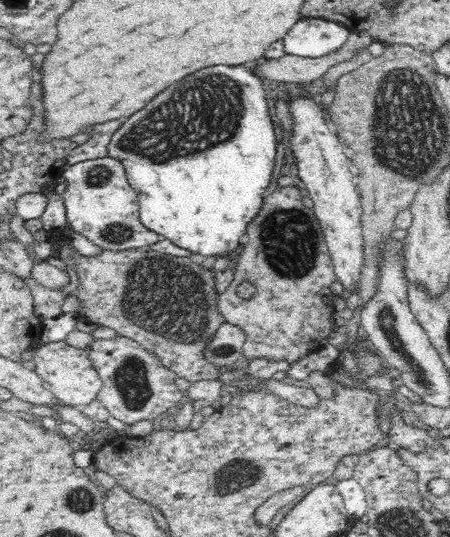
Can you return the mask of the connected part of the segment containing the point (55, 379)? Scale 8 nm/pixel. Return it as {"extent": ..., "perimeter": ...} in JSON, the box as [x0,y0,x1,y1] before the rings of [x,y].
{"extent":[32,342,102,407],"perimeter":[[[38,342],[37,352],[32,356],[35,372],[41,381],[51,385],[51,392],[60,403],[71,407],[82,407],[96,400],[102,388],[98,371],[89,359],[89,350],[74,348],[67,342]]]}

